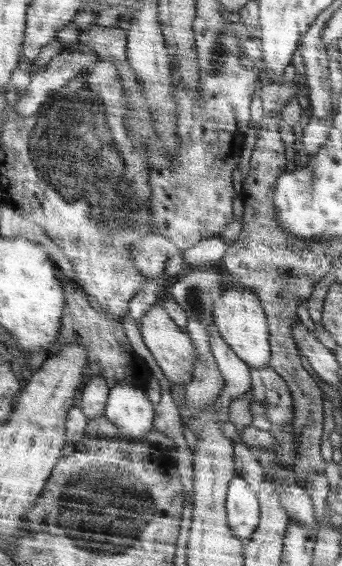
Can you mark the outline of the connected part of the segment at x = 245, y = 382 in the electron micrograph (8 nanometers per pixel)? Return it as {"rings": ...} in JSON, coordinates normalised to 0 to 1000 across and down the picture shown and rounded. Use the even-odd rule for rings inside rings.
{"rings":[[[626,571],[614,574],[617,622],[629,629],[658,684],[637,701],[632,735],[646,746],[670,744],[670,716],[681,705],[734,691],[734,648],[713,641],[649,599]]]}

